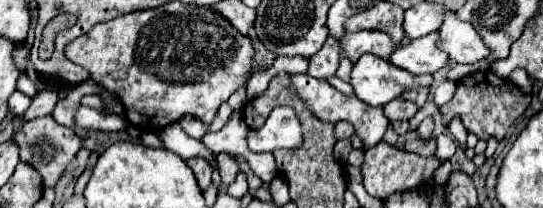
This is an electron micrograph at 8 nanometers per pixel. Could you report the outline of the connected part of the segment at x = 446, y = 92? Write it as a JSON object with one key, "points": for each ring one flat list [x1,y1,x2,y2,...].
{"points":[[443,81,437,89,435,89,435,103,441,107,445,105,457,91,457,81]]}

